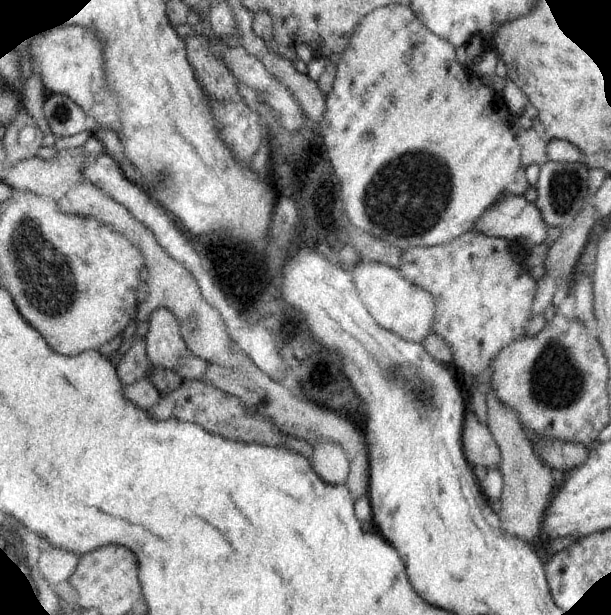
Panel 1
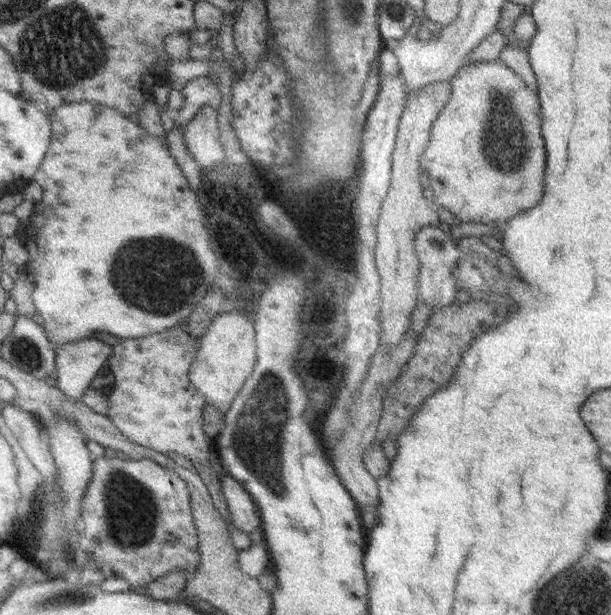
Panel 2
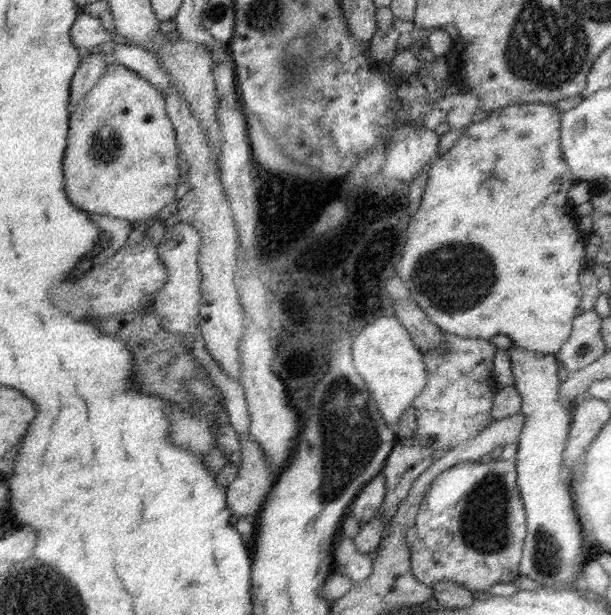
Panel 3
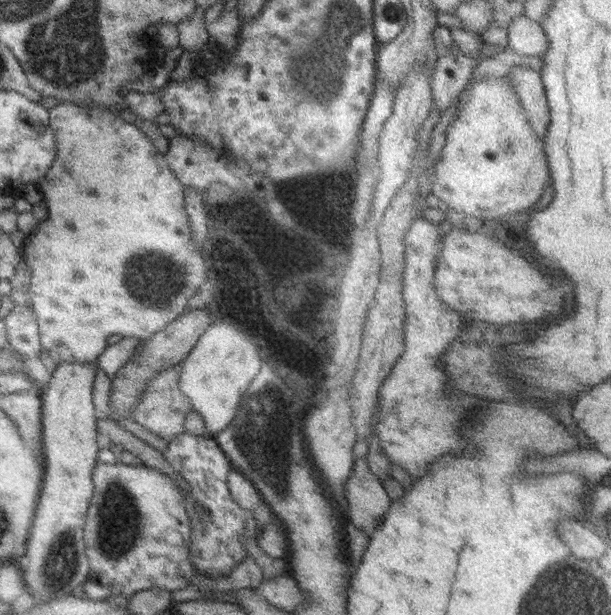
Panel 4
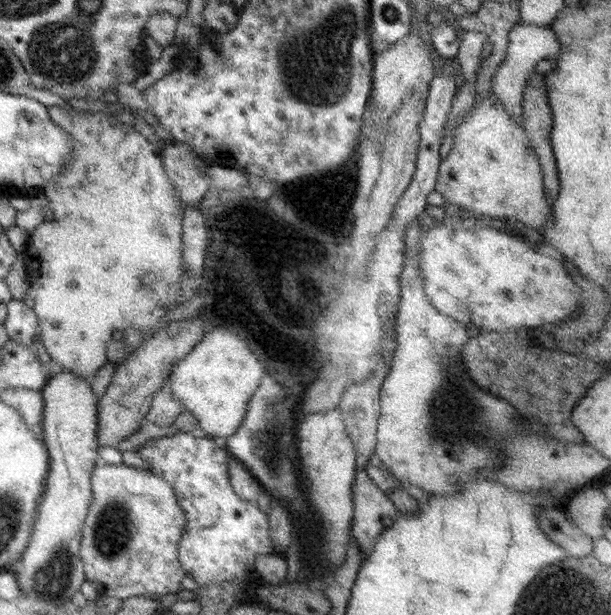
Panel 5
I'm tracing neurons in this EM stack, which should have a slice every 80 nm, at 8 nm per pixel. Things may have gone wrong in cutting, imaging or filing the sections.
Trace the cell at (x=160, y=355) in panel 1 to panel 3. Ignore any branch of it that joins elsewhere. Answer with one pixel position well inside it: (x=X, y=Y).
(x=178, y=306)

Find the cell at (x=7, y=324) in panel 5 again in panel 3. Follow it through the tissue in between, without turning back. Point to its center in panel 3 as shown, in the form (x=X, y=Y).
(x=585, y=346)

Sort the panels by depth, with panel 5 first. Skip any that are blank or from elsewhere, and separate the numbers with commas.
5, 4, 3, 2, 1

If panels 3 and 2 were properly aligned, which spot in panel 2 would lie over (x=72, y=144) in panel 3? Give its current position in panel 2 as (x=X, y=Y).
(x=538, y=144)

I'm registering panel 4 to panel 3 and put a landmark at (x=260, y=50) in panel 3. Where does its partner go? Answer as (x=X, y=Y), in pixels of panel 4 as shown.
(x=350, y=50)

